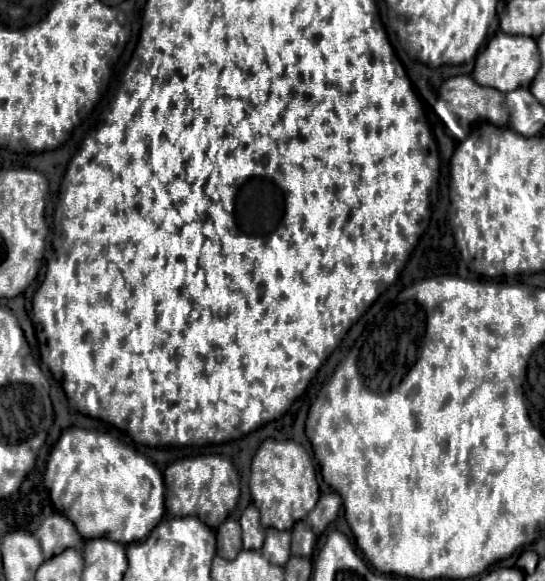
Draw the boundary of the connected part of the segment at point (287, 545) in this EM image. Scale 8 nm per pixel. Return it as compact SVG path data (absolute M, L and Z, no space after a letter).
M268 529L262 555L266 555L266 559L270 559L270 563L274 565L284 565L288 557L292 556L292 529L286 531Z

